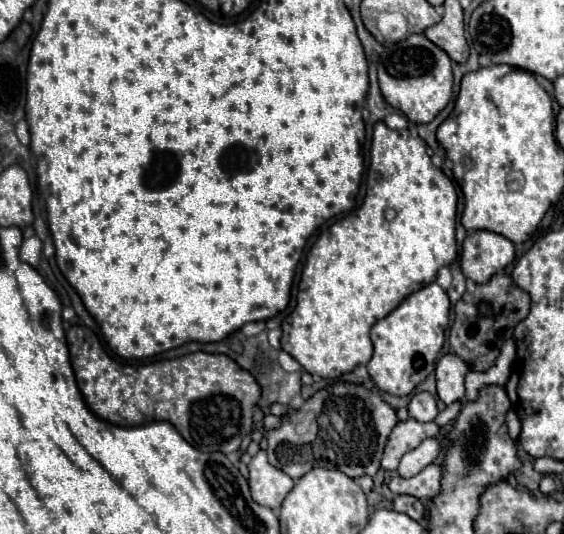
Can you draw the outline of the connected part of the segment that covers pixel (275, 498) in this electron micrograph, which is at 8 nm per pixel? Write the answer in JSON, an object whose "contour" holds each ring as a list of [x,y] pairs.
{"contour":[[[262,449],[252,457],[248,471],[250,471],[248,485],[250,485],[252,499],[258,505],[264,505],[276,511],[282,505],[288,491],[294,487],[294,481],[284,471],[272,467]]]}

